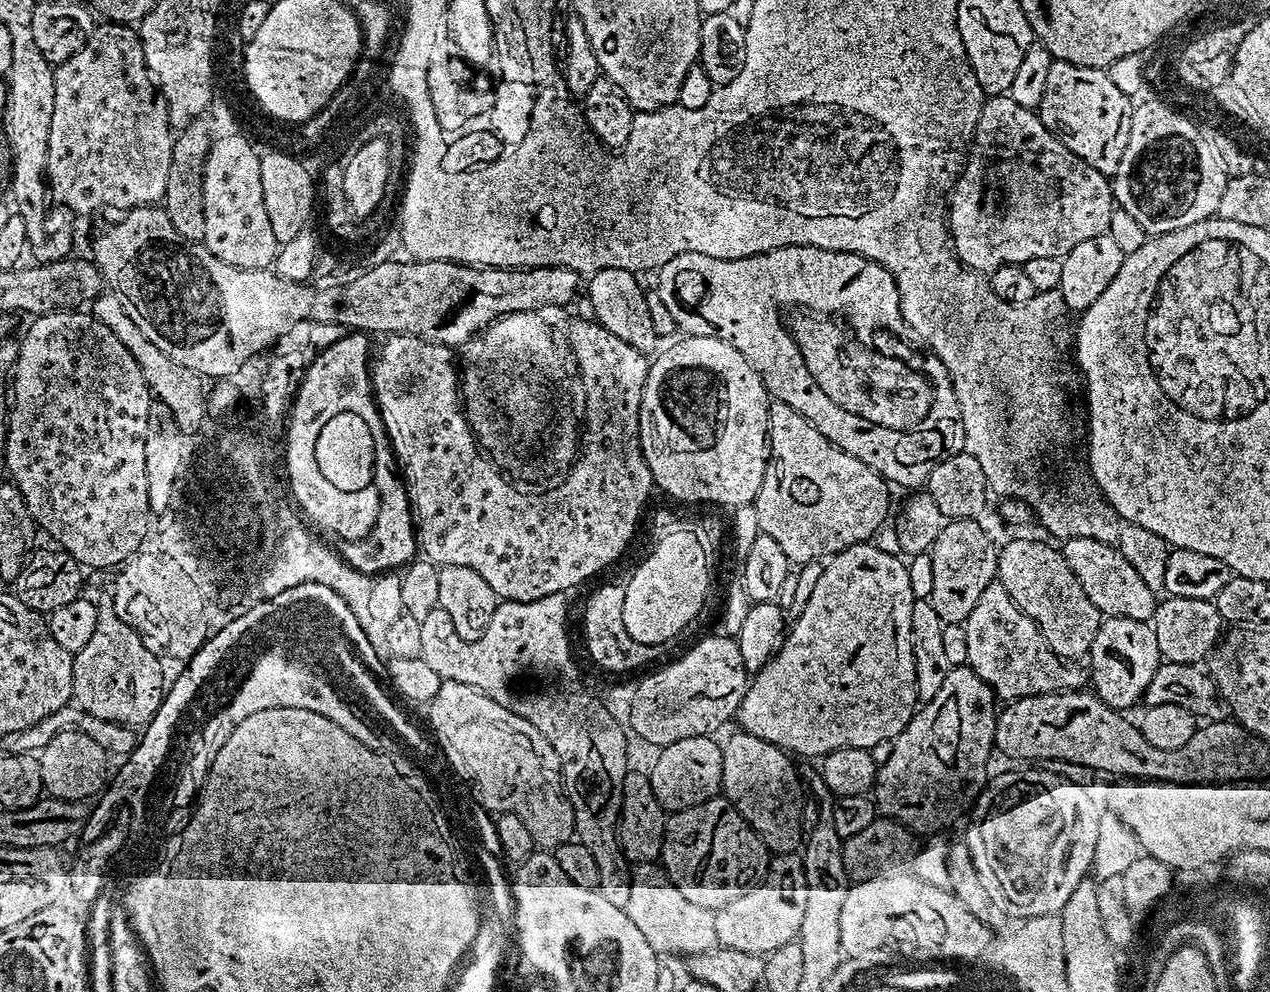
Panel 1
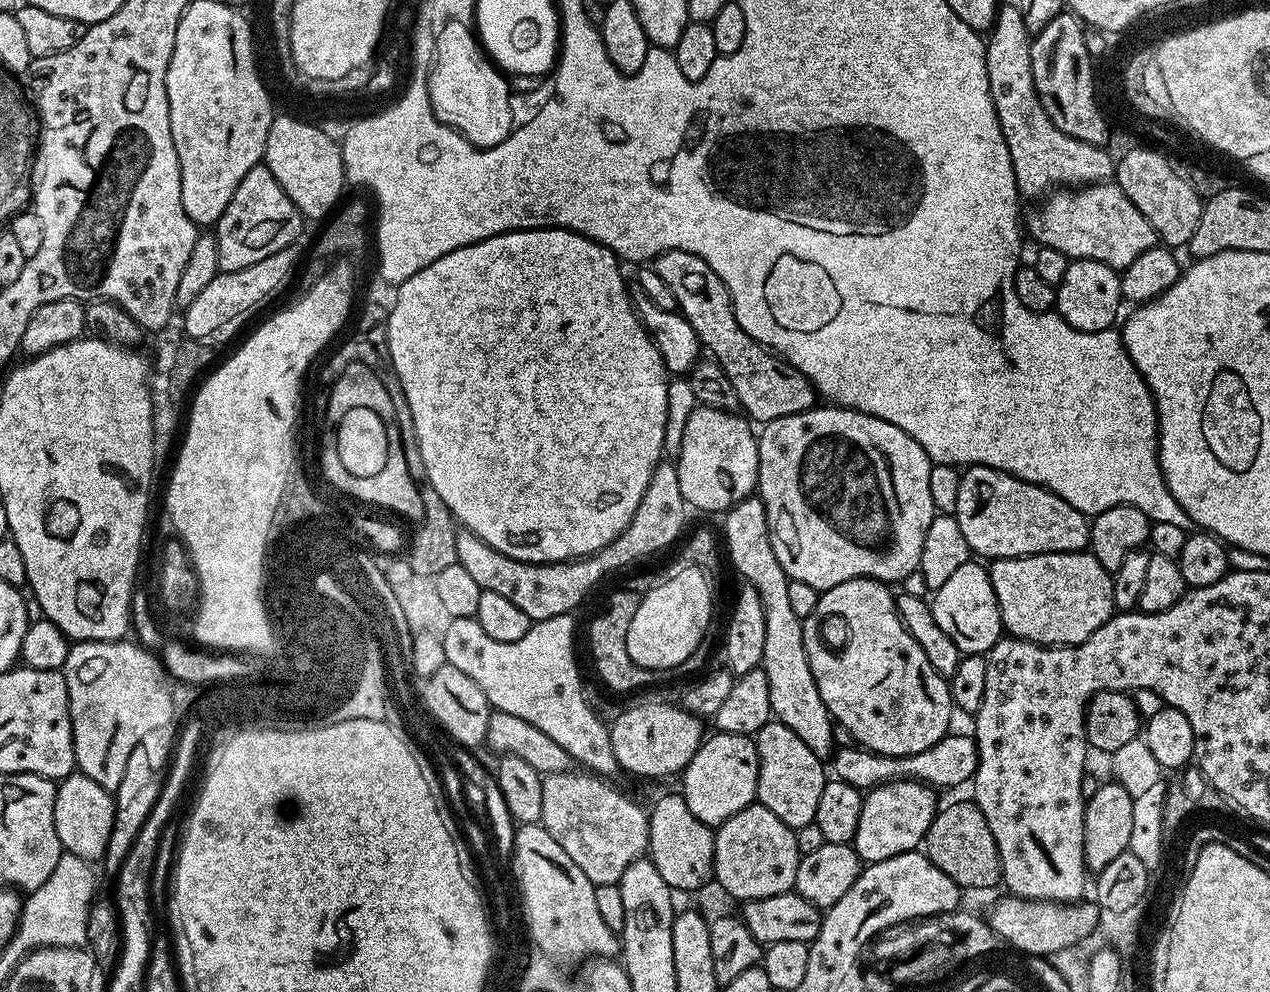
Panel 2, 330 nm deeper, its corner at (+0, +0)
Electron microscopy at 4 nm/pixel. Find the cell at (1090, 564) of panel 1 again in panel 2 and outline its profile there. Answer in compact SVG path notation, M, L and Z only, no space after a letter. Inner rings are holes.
M974 464L963 469L958 486L958 506L954 513L958 526L977 557L988 556L989 561L1005 560L1015 556L1033 556L1047 552L1082 552L1089 547L1090 520L1083 512L1074 510L1058 494L1041 484L1019 480L1008 472Z

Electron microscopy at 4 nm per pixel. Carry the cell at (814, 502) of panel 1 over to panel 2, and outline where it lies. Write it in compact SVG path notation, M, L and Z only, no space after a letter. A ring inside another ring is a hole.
M823 406L807 408L805 412L772 420L759 429L760 479L758 481L758 499L764 504L770 546L774 550L774 558L778 558L778 562L789 580L806 582L806 586L814 586L819 593L851 580L865 579L881 582L895 580L895 582L901 582L912 571L919 569L926 532L930 529L931 520L938 515L934 506L934 498L930 498L930 470L933 463L928 459L926 450L922 450L922 446L918 446L918 442L914 442L914 438L910 438L910 434L898 430L898 426L894 426L882 418L874 418L864 412L857 412L854 408L828 407L832 408L823 408Z

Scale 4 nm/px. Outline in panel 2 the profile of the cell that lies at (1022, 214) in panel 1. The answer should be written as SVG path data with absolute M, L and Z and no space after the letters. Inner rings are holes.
M1101 182L1099 184L1085 184L1073 187L1071 190L1056 190L1045 195L1032 213L1026 216L1026 232L1033 236L1037 245L1062 250L1072 260L1097 260L1106 266L1122 270L1138 258L1145 250L1157 247L1158 237L1154 226L1146 222L1142 210L1126 198L1126 194L1115 182Z

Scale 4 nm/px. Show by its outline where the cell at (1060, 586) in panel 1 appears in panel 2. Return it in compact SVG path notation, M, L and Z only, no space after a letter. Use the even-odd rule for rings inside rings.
M1091 551L1047 552L991 561L990 582L1000 611L1003 631L1035 644L1080 644L1117 611L1113 573L1107 572Z

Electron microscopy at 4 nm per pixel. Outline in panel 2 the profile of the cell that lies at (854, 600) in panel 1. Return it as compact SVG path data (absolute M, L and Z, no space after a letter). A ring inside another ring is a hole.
M862 579L842 582L820 593L814 614L803 621L804 649L822 702L833 721L850 730L859 747L880 756L913 756L949 735L948 723L954 713L952 690L949 681L930 666L922 646L905 630L888 588L887 583Z

